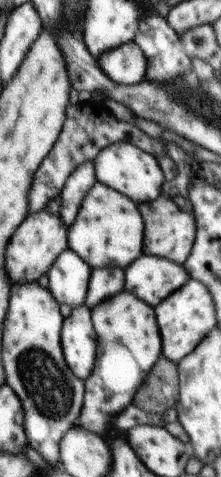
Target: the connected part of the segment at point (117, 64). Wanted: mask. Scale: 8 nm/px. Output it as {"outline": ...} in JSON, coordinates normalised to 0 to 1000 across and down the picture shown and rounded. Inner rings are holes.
{"outline":[[[602,84],[475,109],[443,130],[489,164],[548,178],[624,176],[665,155],[656,113]]]}

